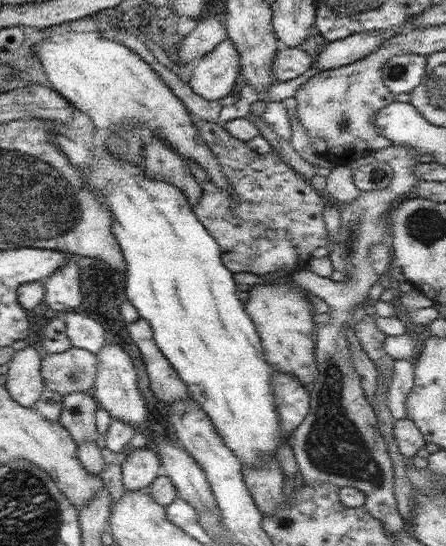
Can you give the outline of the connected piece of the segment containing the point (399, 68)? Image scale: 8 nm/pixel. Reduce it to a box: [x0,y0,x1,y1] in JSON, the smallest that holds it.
[381,53,426,94]

